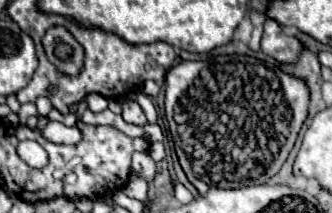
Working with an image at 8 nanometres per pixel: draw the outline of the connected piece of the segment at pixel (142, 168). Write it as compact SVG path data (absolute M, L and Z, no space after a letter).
M134 152L132 168L146 180L152 180L156 174L156 162L150 158L148 152Z

